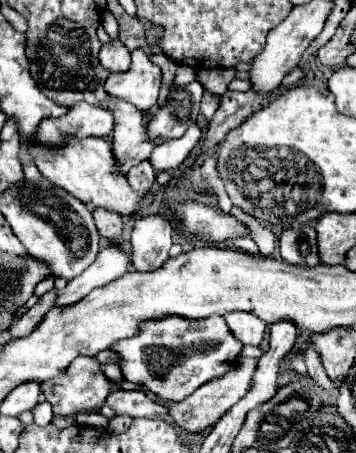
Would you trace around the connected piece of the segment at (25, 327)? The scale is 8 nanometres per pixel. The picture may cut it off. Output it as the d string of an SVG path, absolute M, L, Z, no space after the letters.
M56 291L44 293L44 295L40 297L40 301L38 301L34 307L30 307L18 321L12 323L10 335L12 335L14 339L30 335L30 333L34 331L34 327L44 319L44 315L52 309L52 303L54 303L54 301L56 301Z

